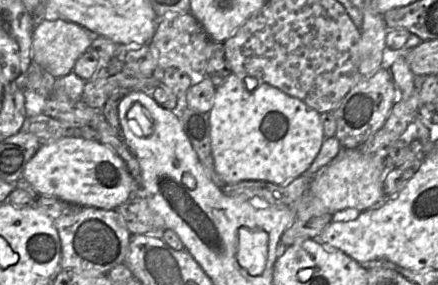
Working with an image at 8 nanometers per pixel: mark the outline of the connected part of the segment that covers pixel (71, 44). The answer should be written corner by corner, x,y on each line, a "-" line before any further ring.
44,19
33,31
32,60
55,78
65,76
96,37
97,34
78,24

